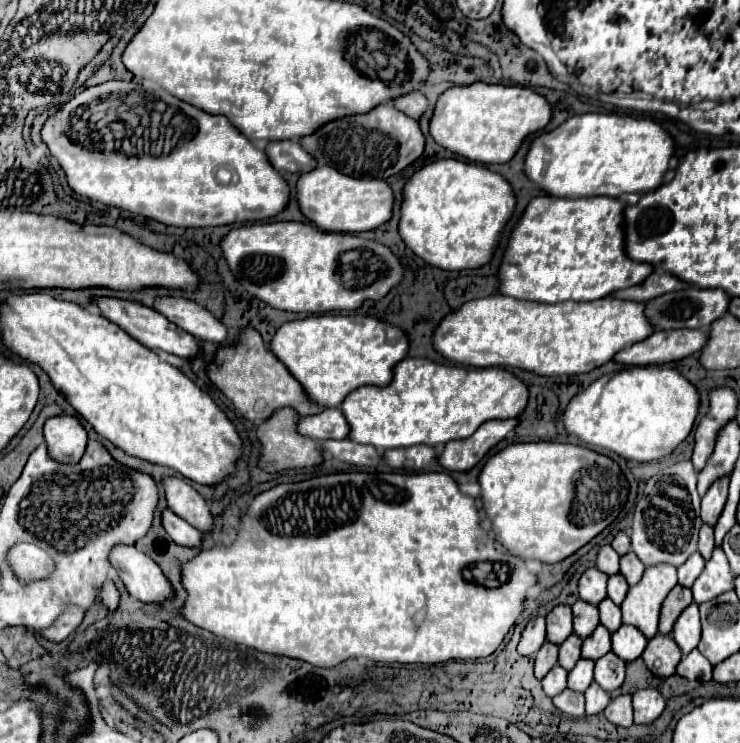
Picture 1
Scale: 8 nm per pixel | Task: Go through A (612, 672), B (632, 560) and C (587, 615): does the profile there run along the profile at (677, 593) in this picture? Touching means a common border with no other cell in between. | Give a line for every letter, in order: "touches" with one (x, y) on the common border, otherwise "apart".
A: apart
B: apart
C: apart

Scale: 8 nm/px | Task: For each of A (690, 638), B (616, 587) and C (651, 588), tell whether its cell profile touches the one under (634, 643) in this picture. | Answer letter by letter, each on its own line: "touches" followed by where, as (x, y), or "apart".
A: apart
B: apart
C: touches (636, 627)

